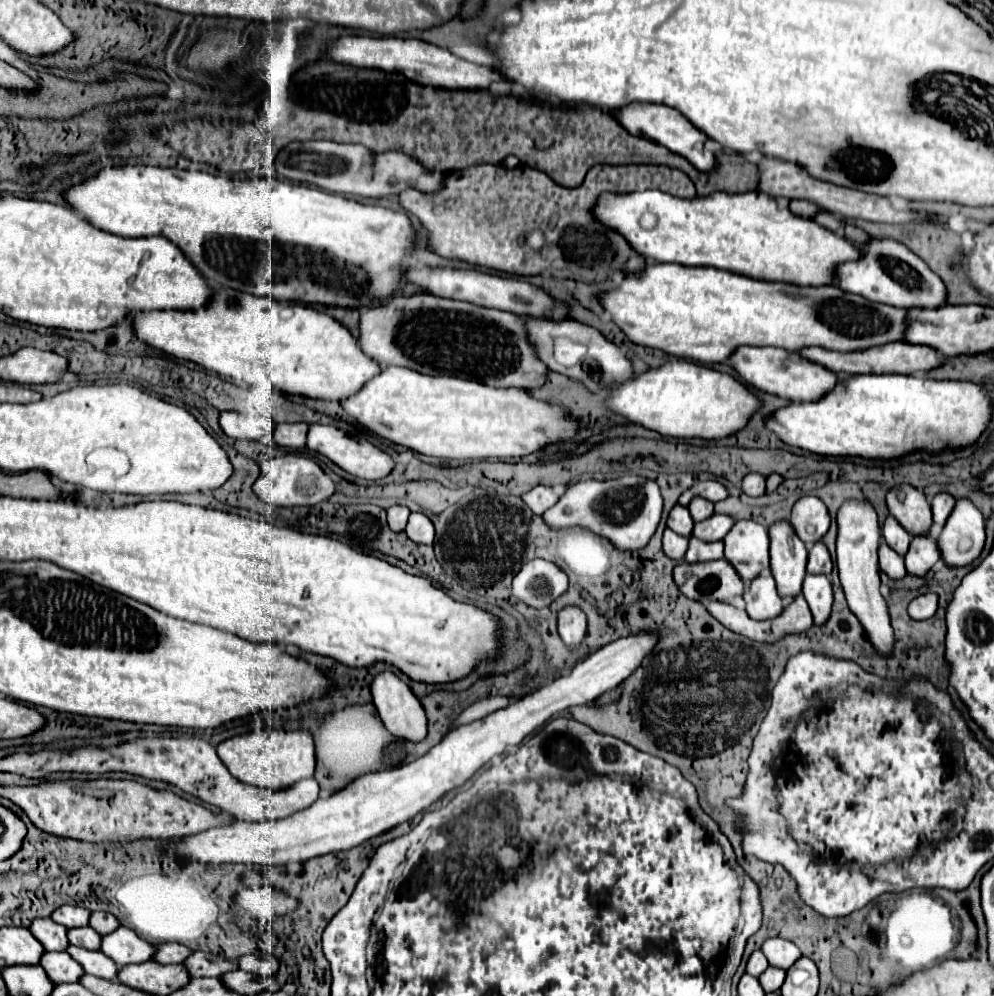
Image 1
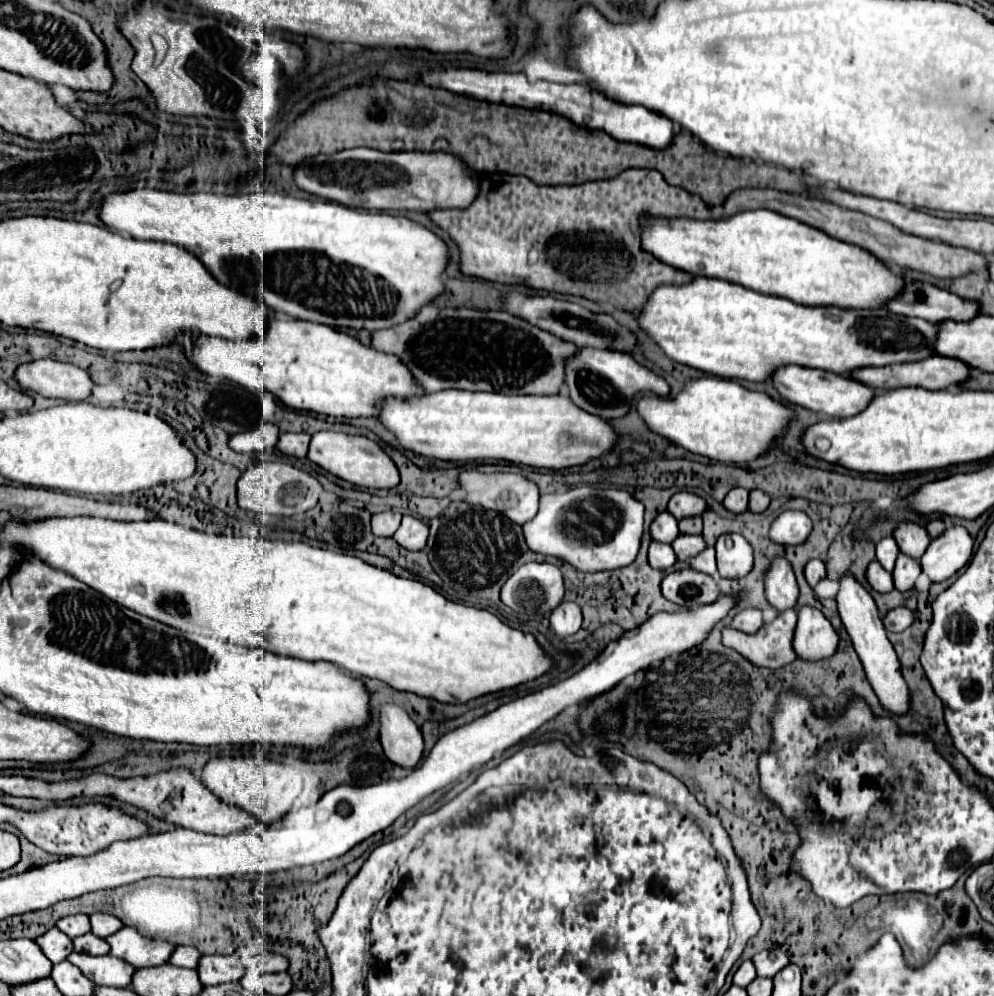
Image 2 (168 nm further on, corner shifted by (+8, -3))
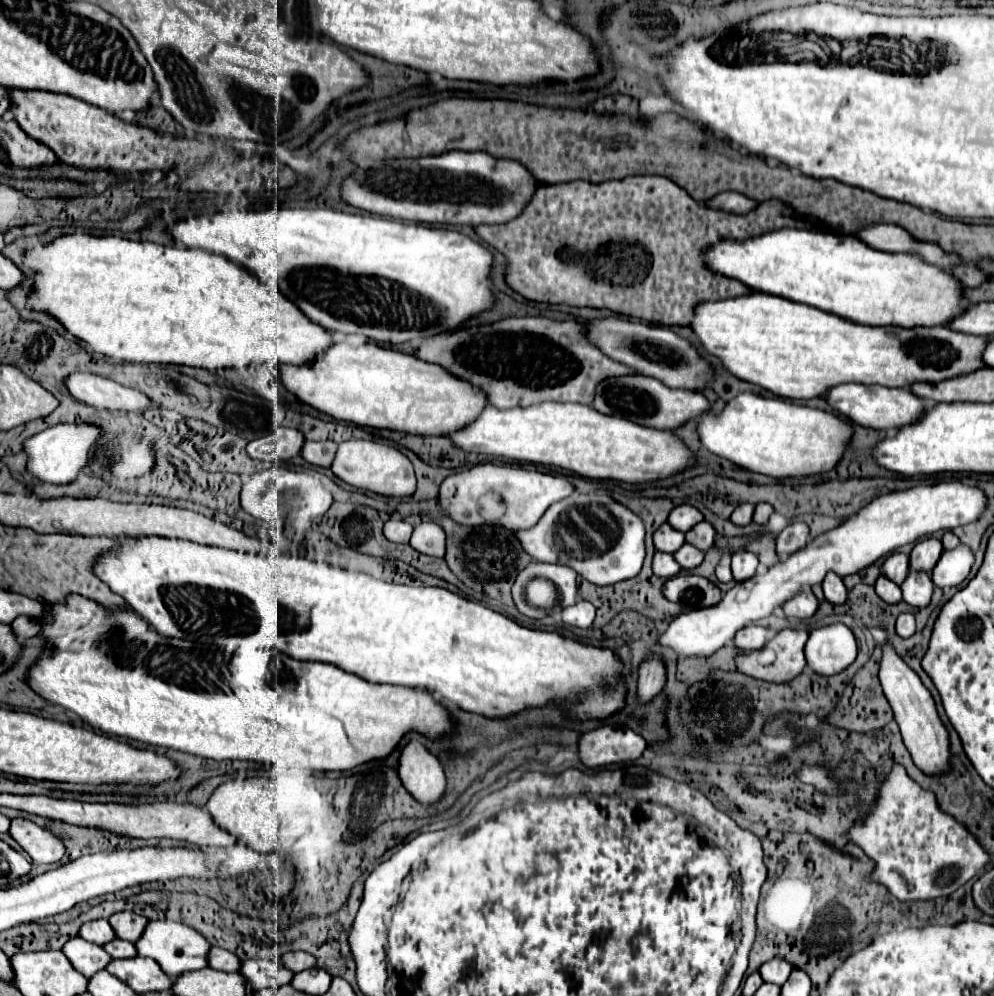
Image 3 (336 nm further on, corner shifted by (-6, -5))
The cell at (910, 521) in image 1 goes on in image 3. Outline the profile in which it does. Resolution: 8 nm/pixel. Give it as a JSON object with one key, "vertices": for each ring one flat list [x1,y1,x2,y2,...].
{"vertices":[[936,538,922,540,910,552,910,570,932,572,940,554,942,554,942,542,940,540,936,540]]}

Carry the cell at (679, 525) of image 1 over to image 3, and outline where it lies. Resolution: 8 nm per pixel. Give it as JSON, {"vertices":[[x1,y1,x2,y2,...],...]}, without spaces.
{"vertices":[[662,524,654,532,654,546,660,552,674,554,682,544,684,544,684,534,682,532,676,532,674,528,670,528,670,524]]}

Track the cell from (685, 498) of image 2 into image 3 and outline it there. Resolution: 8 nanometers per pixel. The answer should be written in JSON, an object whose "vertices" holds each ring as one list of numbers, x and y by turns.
{"vertices":[[682,504,682,506,676,506,670,516,668,516,668,524,672,528,676,528,678,532,688,532,692,526,696,526,700,520,704,520,704,516,692,508,690,504]]}

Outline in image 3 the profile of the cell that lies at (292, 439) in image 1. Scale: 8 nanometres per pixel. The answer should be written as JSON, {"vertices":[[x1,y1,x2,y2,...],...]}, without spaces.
{"vertices":[[326,440,326,442,306,442,304,448,302,448,302,458,314,466,320,466,320,468,330,468,332,466,332,460,336,456,336,450,338,450,338,444,332,442,332,440]]}

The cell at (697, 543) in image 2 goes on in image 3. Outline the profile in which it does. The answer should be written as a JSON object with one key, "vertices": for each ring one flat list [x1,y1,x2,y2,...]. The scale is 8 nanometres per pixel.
{"vertices":[[684,544,680,550,674,552,674,560,676,560,684,570,692,570,692,568,696,568,696,566,702,564,704,552,700,552,698,548,694,548,692,544]]}

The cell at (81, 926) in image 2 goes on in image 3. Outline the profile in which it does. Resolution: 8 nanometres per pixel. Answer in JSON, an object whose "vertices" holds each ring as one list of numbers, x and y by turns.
{"vertices":[[94,920,94,922,88,922,82,926,80,930,80,936,88,942,94,942,98,946,104,946,108,944,112,938,116,938,112,926,108,920]]}

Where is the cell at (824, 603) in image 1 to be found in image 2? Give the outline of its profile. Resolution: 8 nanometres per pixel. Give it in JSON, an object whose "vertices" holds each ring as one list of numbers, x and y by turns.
{"vertices":[[814,606,798,610,798,626,794,634,794,650,804,660,820,660,834,654,838,634,826,616]]}

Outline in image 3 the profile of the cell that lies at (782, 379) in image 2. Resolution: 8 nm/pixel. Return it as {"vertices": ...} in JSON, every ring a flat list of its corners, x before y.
{"vertices":[[864,384,834,386,828,390,826,400,848,420,874,430,890,430,890,428,906,426,926,406,922,398,916,398,916,394,912,394,906,388,884,388,884,386,864,386]]}

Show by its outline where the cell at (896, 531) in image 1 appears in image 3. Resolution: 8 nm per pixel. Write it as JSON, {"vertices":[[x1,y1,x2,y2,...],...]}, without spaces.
{"vertices":[[902,552,890,554,882,564,882,574,886,578,892,578,892,582,902,584,904,578,908,576,908,556]]}

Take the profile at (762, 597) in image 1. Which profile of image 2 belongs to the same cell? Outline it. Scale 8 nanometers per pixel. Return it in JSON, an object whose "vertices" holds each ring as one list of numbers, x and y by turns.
{"vertices":[[744,608,732,618,732,626,742,632,748,632,748,634,756,632,762,624,764,624,764,620,762,620,760,608]]}

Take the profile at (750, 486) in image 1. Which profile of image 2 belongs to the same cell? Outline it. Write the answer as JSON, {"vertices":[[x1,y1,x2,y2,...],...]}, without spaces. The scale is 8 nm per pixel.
{"vertices":[[732,488,728,492,728,496,724,498,724,506,736,514,748,510,748,490,746,488]]}

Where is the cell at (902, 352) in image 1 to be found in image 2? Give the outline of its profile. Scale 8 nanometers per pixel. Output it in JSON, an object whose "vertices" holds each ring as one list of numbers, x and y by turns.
{"vertices":[[930,356,926,360,918,360,918,362,906,362,906,364,890,364,890,366,880,366,880,368,856,368,852,372,848,372,850,378,860,380,872,388,900,388,900,386,920,386,920,388,928,388,928,390,940,390,940,388,948,388,952,384,964,382,968,376,968,366,962,364,960,360,954,358,944,358,944,356]]}

